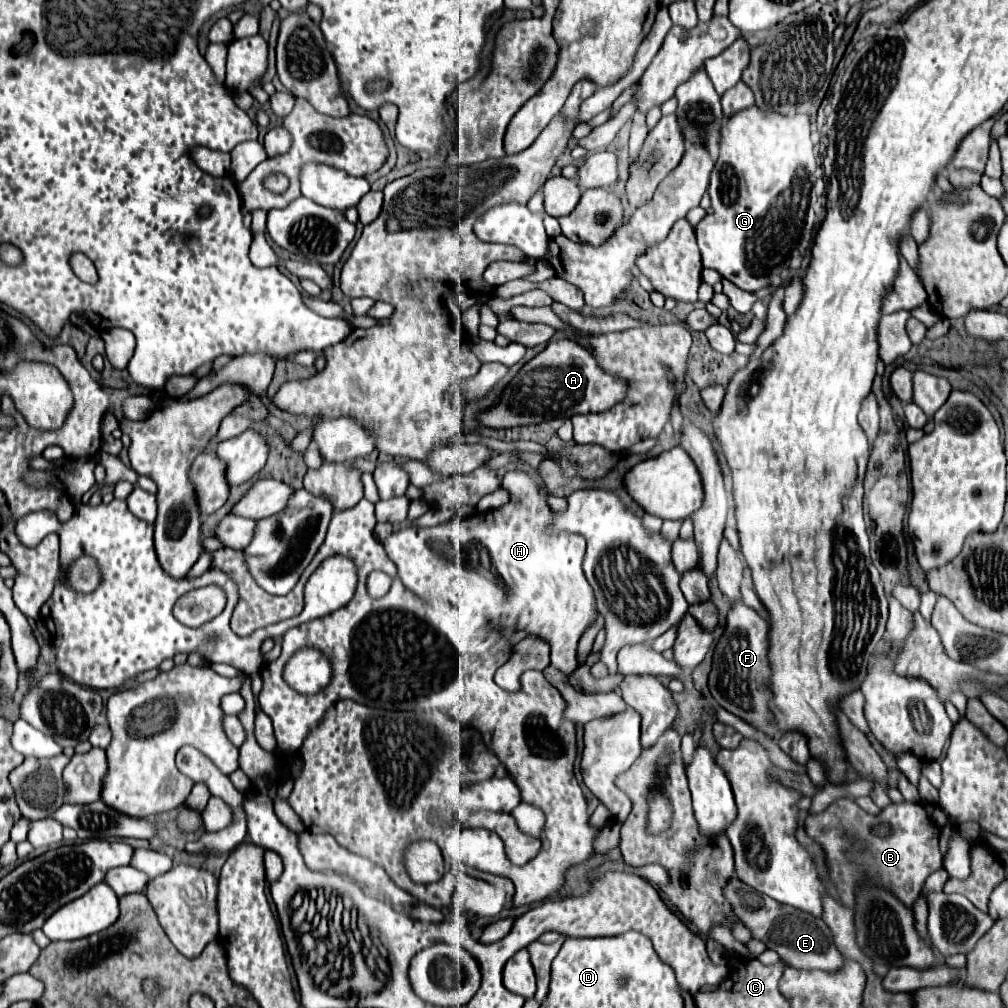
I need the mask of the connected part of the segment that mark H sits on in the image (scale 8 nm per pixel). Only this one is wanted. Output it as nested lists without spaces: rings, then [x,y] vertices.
[[[508,470],[502,478],[502,488],[510,494],[508,504],[490,512],[480,512],[478,516],[456,516],[450,522],[432,528],[406,526],[392,532],[392,536],[382,542],[384,550],[398,566],[398,576],[404,586],[422,600],[448,598],[448,602],[452,602],[450,598],[456,598],[458,590],[490,590],[490,604],[484,610],[488,624],[500,630],[526,630],[526,634],[548,640],[550,664],[570,676],[574,670],[578,640],[598,614],[594,590],[582,572],[586,540],[580,534],[546,532],[546,528],[550,528],[550,520],[554,520],[554,514],[546,502],[546,496],[540,492],[538,482],[528,472]]]

